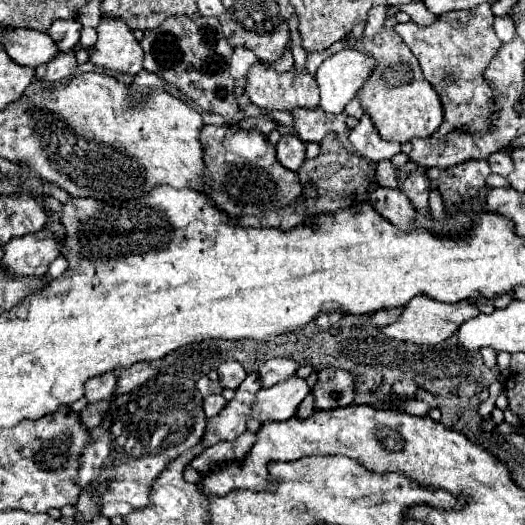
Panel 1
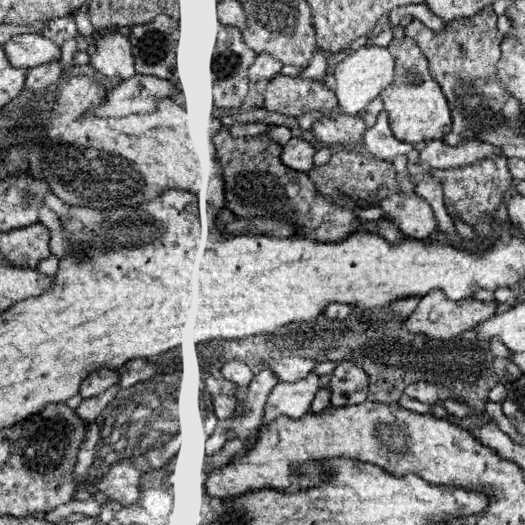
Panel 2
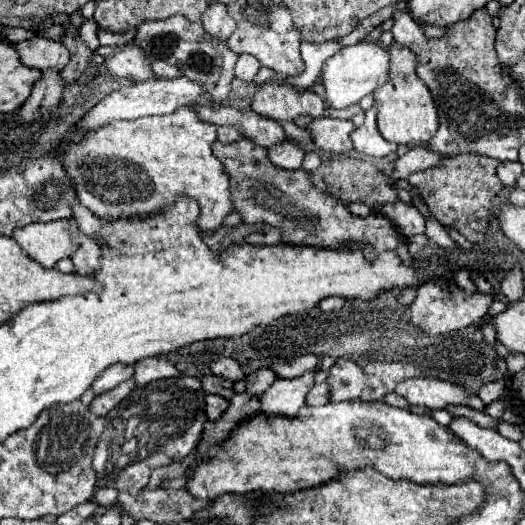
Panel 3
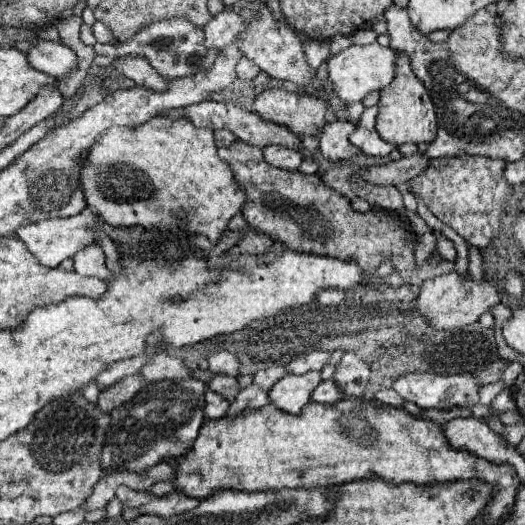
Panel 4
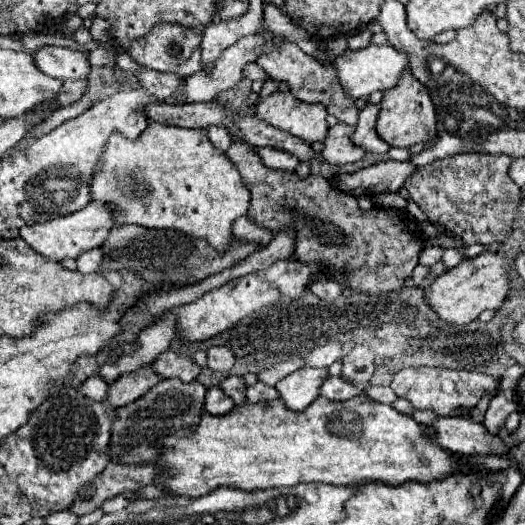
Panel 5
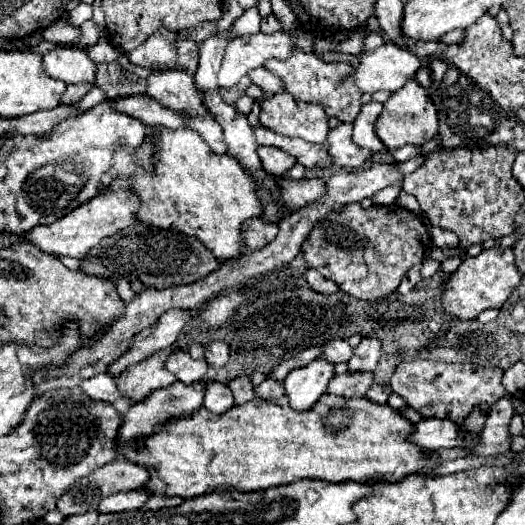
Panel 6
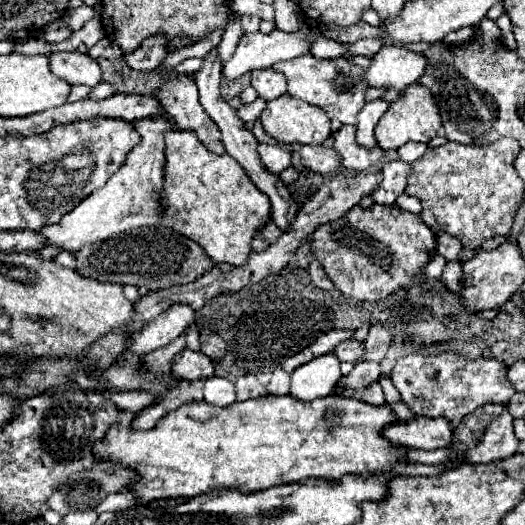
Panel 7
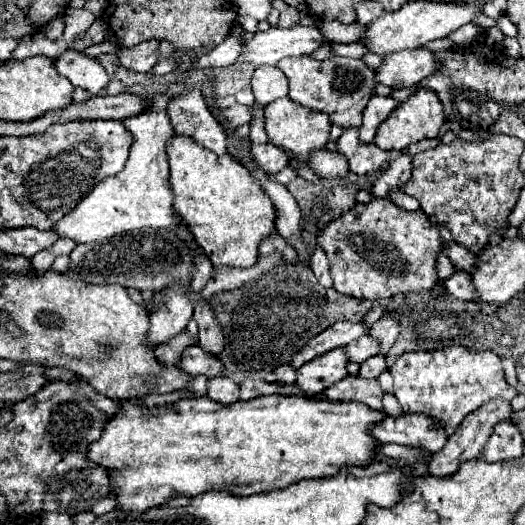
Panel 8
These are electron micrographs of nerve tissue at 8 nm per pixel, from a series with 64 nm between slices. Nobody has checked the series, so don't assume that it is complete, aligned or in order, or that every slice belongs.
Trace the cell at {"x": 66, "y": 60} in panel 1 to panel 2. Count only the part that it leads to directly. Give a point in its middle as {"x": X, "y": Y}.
{"x": 40, "y": 79}

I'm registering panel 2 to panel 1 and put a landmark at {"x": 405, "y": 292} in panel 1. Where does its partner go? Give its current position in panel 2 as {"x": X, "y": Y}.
{"x": 414, "y": 292}

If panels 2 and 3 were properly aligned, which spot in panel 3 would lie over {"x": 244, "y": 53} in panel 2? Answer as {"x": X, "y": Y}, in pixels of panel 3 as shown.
{"x": 226, "y": 52}

